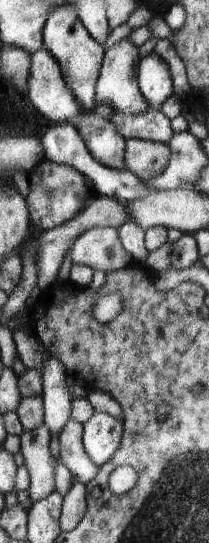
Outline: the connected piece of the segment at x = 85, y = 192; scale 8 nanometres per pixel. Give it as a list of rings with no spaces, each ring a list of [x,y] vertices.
[[[49,159],[36,165],[29,174],[30,191],[27,200],[33,222],[44,231],[74,220],[83,209],[86,209],[91,197],[97,194],[90,179],[72,165],[60,164]]]

